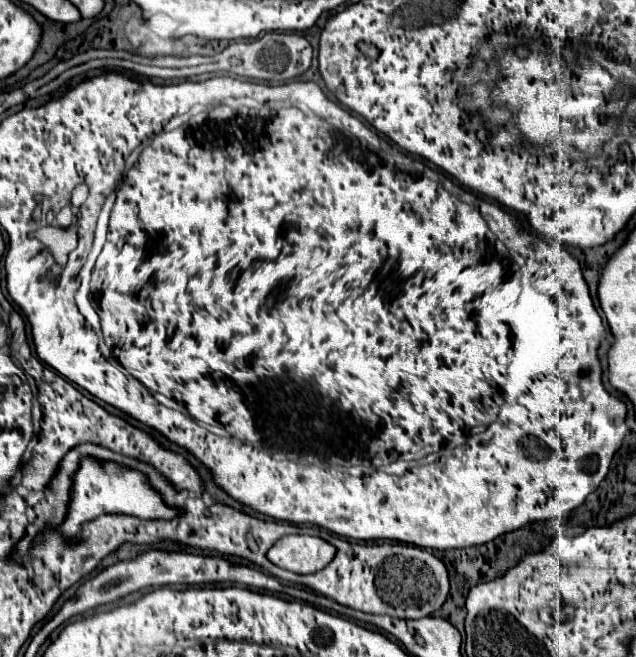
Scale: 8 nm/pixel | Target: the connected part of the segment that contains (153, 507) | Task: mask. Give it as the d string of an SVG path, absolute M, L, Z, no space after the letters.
M85 456L79 462L77 472L71 476L69 502L63 524L57 526L57 532L65 538L69 546L81 542L81 526L83 522L97 520L103 514L125 514L141 520L171 520L183 514L183 508L169 506L163 496L151 486L147 474L127 468L125 464L117 464L111 460L99 460L95 456Z

